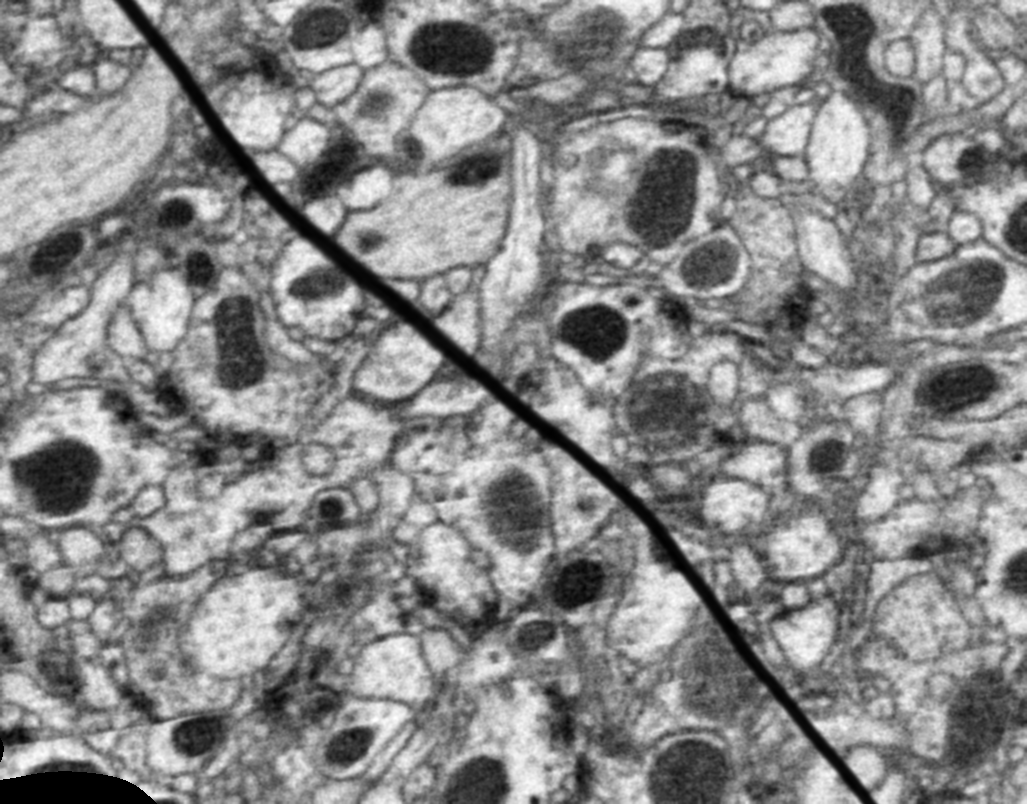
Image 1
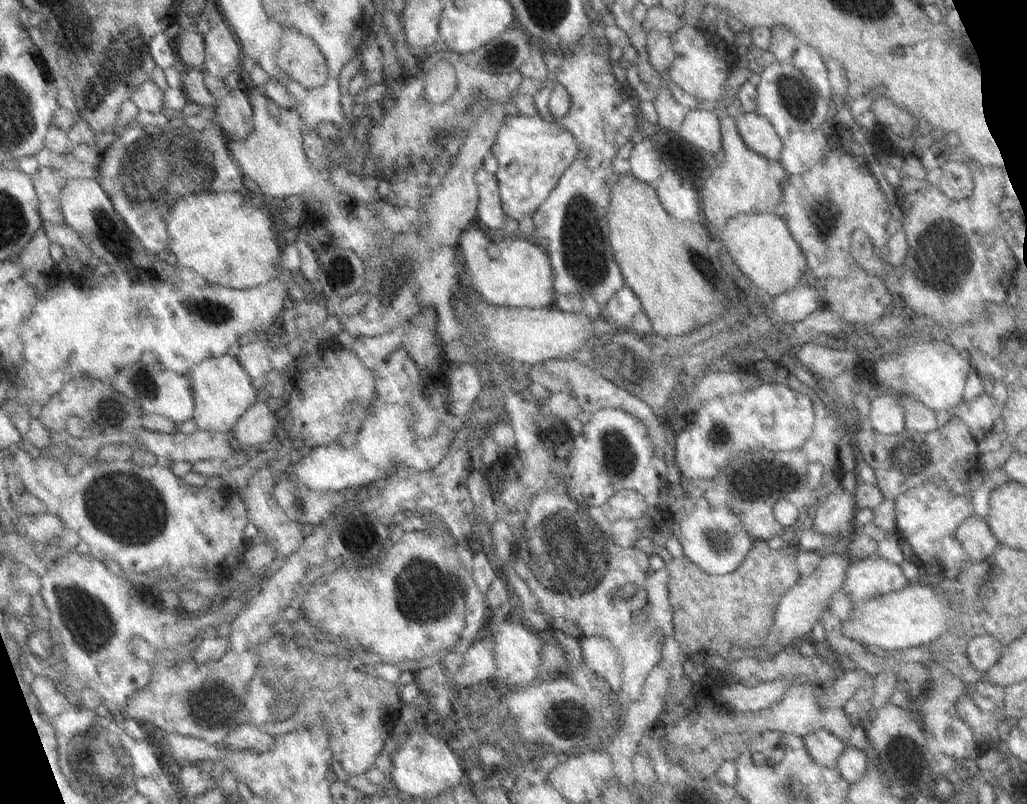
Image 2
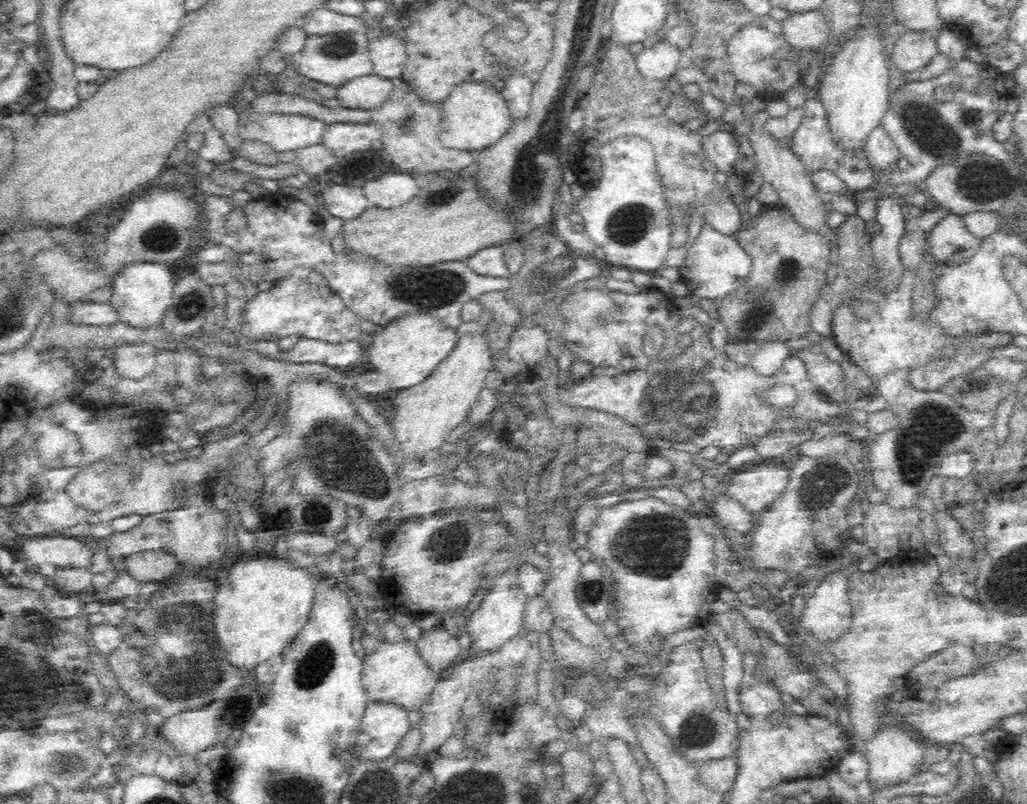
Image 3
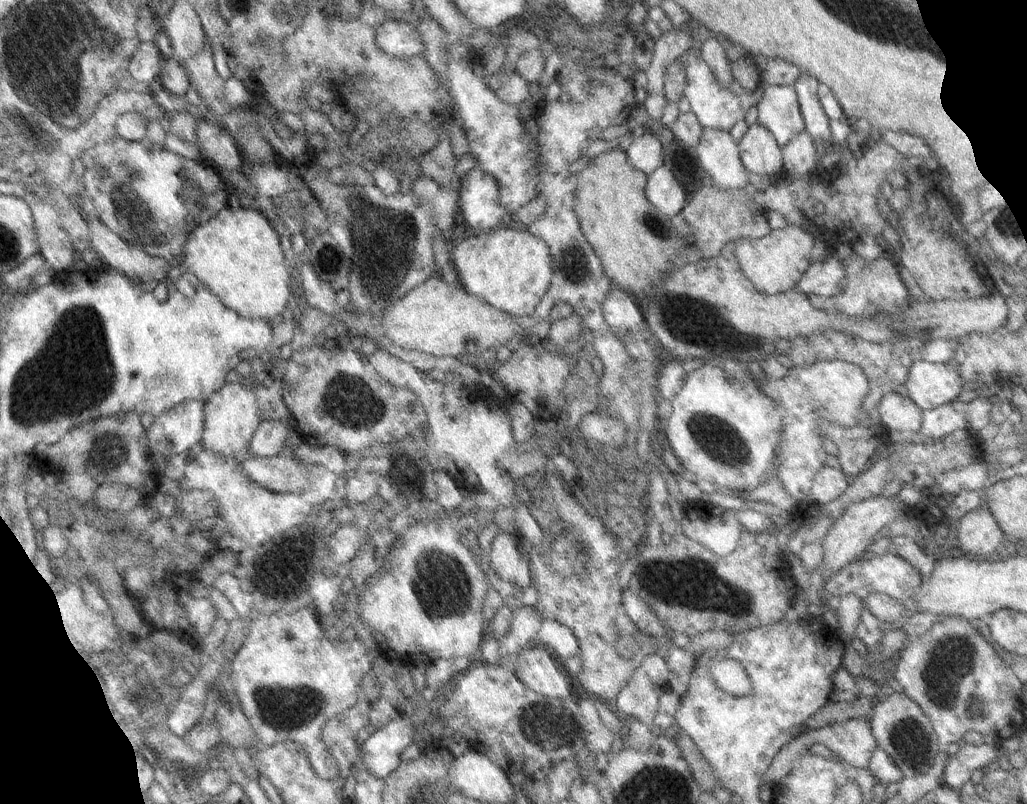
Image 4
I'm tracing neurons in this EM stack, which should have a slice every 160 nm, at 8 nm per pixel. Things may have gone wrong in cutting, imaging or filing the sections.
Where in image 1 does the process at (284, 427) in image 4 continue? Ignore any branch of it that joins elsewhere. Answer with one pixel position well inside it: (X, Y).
(442, 652)

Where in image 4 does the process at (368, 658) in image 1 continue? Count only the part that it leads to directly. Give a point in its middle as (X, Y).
(231, 418)

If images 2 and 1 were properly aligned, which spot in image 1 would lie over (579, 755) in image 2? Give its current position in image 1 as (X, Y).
(863, 478)

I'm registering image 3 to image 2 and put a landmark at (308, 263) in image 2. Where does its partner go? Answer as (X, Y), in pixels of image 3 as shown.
(302, 545)

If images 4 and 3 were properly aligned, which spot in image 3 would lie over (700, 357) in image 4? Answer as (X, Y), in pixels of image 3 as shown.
(562, 205)

